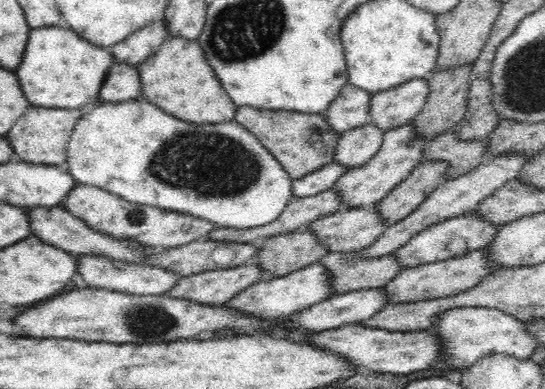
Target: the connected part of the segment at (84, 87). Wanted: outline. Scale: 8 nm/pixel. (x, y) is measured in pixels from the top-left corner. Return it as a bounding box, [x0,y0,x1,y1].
[16,24,114,110]

